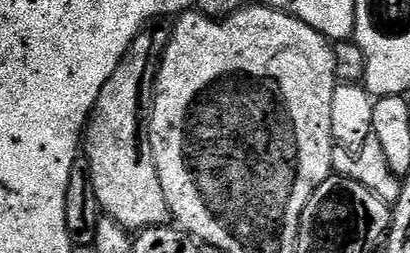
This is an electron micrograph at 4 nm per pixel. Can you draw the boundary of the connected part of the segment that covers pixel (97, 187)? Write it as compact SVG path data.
M167 19L151 20L134 38L130 50L122 58L118 70L110 74L110 82L102 86L98 102L88 117L88 126L82 137L82 152L86 157L88 175L92 181L92 194L96 197L99 211L109 220L116 220L133 234L145 228L162 228L169 223L170 213L162 184L158 182L158 170L148 141L148 120L152 116L152 98L156 86L156 73L160 71L160 60L172 37L173 25Z

